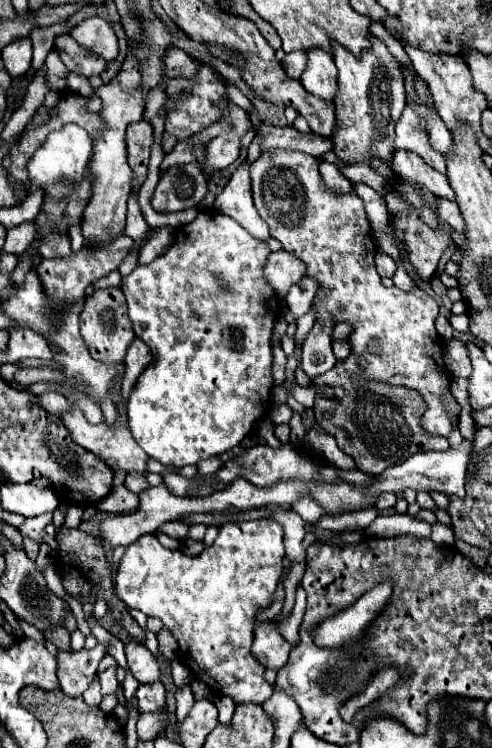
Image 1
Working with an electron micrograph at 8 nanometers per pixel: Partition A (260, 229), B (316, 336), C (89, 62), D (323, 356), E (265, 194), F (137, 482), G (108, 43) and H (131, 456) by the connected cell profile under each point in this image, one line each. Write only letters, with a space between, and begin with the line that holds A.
A
B D
C
E
F
G
H

